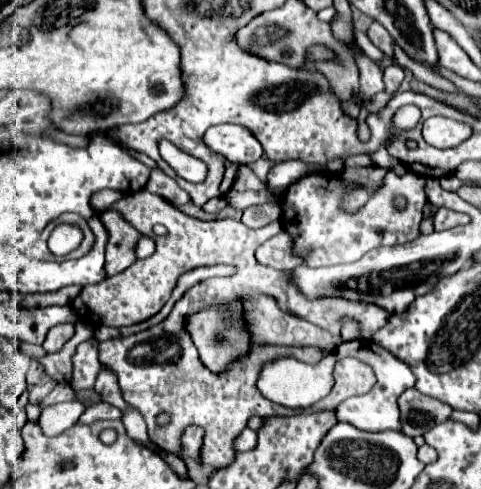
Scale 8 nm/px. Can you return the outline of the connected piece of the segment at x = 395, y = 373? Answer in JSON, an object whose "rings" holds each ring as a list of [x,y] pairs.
{"rings":[[[364,340],[342,342],[340,346],[334,348],[334,352],[330,352],[328,356],[324,356],[322,362],[336,362],[342,356],[356,356],[358,360],[370,364],[372,370],[374,370],[374,374],[376,374],[376,384],[374,384],[374,388],[368,394],[364,394],[364,396],[352,396],[350,400],[344,400],[342,404],[338,404],[338,408],[336,408],[338,422],[348,422],[354,428],[368,430],[368,432],[380,432],[380,430],[386,430],[386,428],[400,430],[400,420],[398,420],[400,412],[398,412],[396,400],[398,400],[398,396],[404,390],[408,390],[408,388],[412,388],[416,384],[410,366],[404,364],[404,362],[400,362],[392,352],[384,350],[382,346],[378,346],[372,340],[368,340],[368,342],[364,342]]]}

